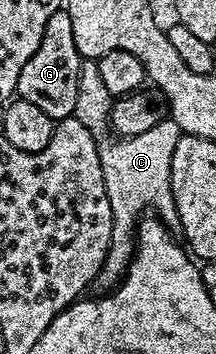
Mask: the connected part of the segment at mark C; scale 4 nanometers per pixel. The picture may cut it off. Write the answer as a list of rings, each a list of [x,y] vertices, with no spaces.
[[[83,62],[80,73],[80,89],[76,89],[76,109],[73,118],[80,121],[80,125],[90,130],[92,137],[98,143],[100,165],[104,169],[104,185],[108,189],[108,205],[112,205],[112,241],[102,263],[100,273],[92,284],[98,293],[109,293],[122,281],[126,270],[130,268],[130,260],[134,258],[136,250],[136,232],[144,213],[151,207],[153,214],[161,219],[167,227],[178,227],[178,214],[170,188],[172,177],[172,153],[176,153],[176,141],[180,141],[182,130],[176,121],[164,117],[148,133],[128,135],[117,141],[112,134],[110,125],[110,109],[112,97],[100,77],[97,62]]]

